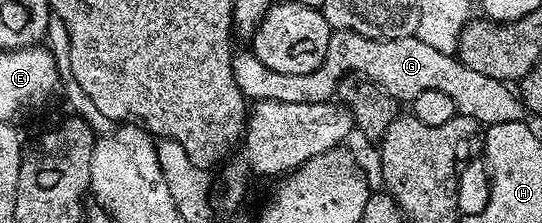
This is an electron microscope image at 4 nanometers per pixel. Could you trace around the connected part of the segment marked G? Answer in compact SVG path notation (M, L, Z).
M333 30L330 49L326 49L326 61L322 61L314 73L274 73L274 69L266 69L266 65L262 65L262 61L258 61L258 57L248 49L237 50L233 54L232 68L234 81L238 81L238 89L248 101L290 101L290 105L327 103L335 96L342 77L354 74L377 83L398 101L410 101L418 97L418 93L426 93L426 89L439 89L454 100L459 114L475 119L481 125L521 121L526 115L524 102L513 88L512 91L508 88L511 86L505 80L485 77L483 73L470 69L470 65L466 65L456 55L441 53L415 35L375 39L358 32Z

